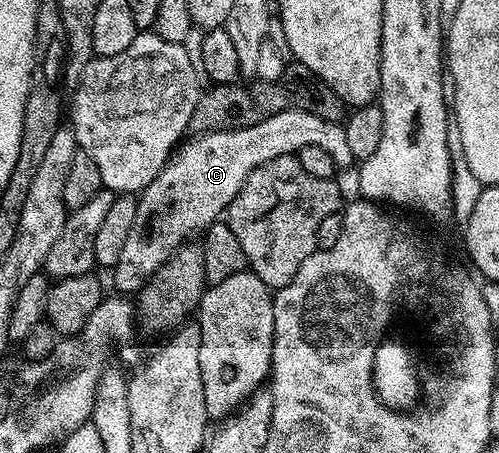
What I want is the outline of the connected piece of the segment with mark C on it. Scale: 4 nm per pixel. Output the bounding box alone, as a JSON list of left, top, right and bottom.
[113,109,353,294]

